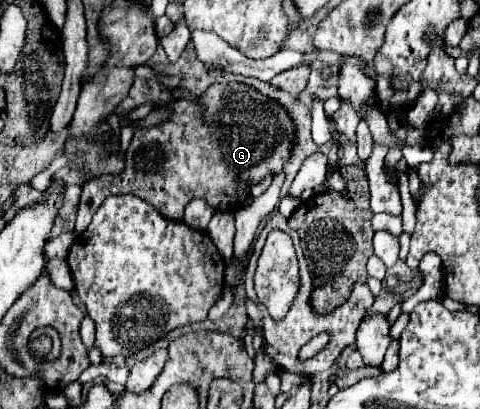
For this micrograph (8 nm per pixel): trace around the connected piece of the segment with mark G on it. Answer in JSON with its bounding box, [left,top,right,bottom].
[75,83,295,233]

